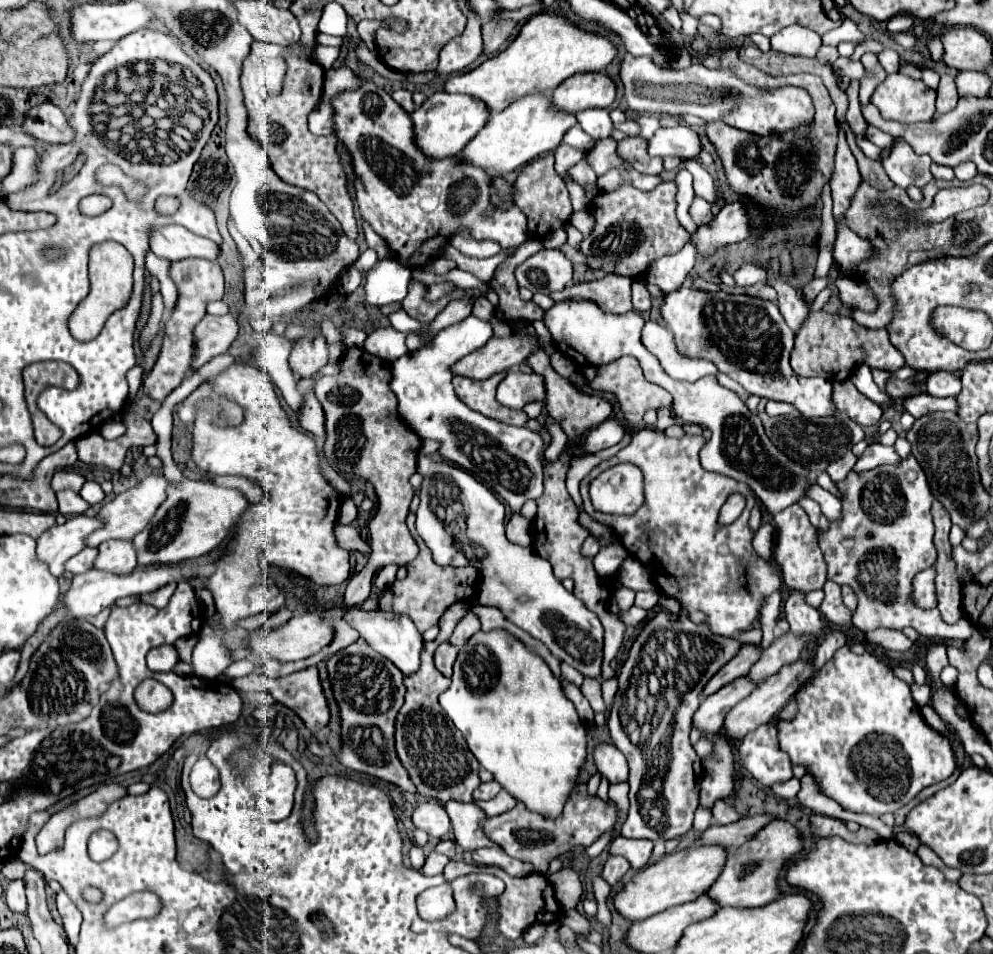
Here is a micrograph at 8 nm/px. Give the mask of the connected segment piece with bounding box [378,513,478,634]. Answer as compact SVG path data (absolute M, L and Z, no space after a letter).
M410 513L406 521L408 521L408 529L410 529L414 541L420 547L420 553L418 553L418 557L414 561L410 561L406 565L406 569L408 569L406 579L394 581L392 585L388 585L382 591L378 607L388 607L388 610L391 611L393 607L396 607L396 613L408 614L412 621L414 621L418 631L422 634L438 623L438 619L442 617L446 607L450 607L454 601L468 601L470 597L476 595L476 589L478 589L478 569L476 567L460 567L460 569L456 569L456 567L440 567L440 565L436 565L432 561L432 555L426 549L424 541L416 533L414 519L416 517Z

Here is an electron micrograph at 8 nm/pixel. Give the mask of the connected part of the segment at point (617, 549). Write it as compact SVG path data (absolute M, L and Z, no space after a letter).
M614 539L614 543L610 545L602 545L598 555L594 557L594 567L596 573L602 577L610 577L618 571L618 567L622 565L622 559L626 559L626 549L622 549L622 543L618 543L618 539Z

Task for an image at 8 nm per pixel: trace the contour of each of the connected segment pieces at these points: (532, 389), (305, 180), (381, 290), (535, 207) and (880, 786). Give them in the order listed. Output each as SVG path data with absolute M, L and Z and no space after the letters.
M510 369L498 385L496 401L508 409L522 409L530 401L544 401L544 395L546 391L540 375L526 375L518 369Z
M290 55L286 57L288 73L284 79L284 87L280 95L274 99L260 99L252 97L246 87L244 89L244 103L248 107L248 133L254 137L270 155L272 167L278 173L278 177L290 185L308 189L316 193L332 211L332 215L342 223L346 235L352 239L358 237L352 199L346 189L346 175L342 171L336 145L338 141L334 137L318 137L312 135L308 129L308 115L312 109L316 109L320 97L322 97L322 83L324 83L324 69L302 55Z
M384 259L368 273L364 281L366 301L378 307L402 301L408 293L408 281L410 281L408 267L400 265L394 259Z
M546 153L528 165L524 165L514 181L514 203L526 213L528 217L528 235L530 239L546 239L552 231L566 225L572 213L570 193L566 181L554 169L554 153Z
M844 645L818 671L808 687L800 689L794 697L798 701L798 715L792 721L778 723L780 747L790 755L794 765L806 765L822 791L848 811L870 815L894 813L910 803L924 787L944 781L956 769L948 739L924 721L920 707L910 695L910 687L870 653L854 655L850 647Z

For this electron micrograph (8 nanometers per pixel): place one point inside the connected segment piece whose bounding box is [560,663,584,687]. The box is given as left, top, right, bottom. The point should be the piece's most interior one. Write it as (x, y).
(569, 673)

